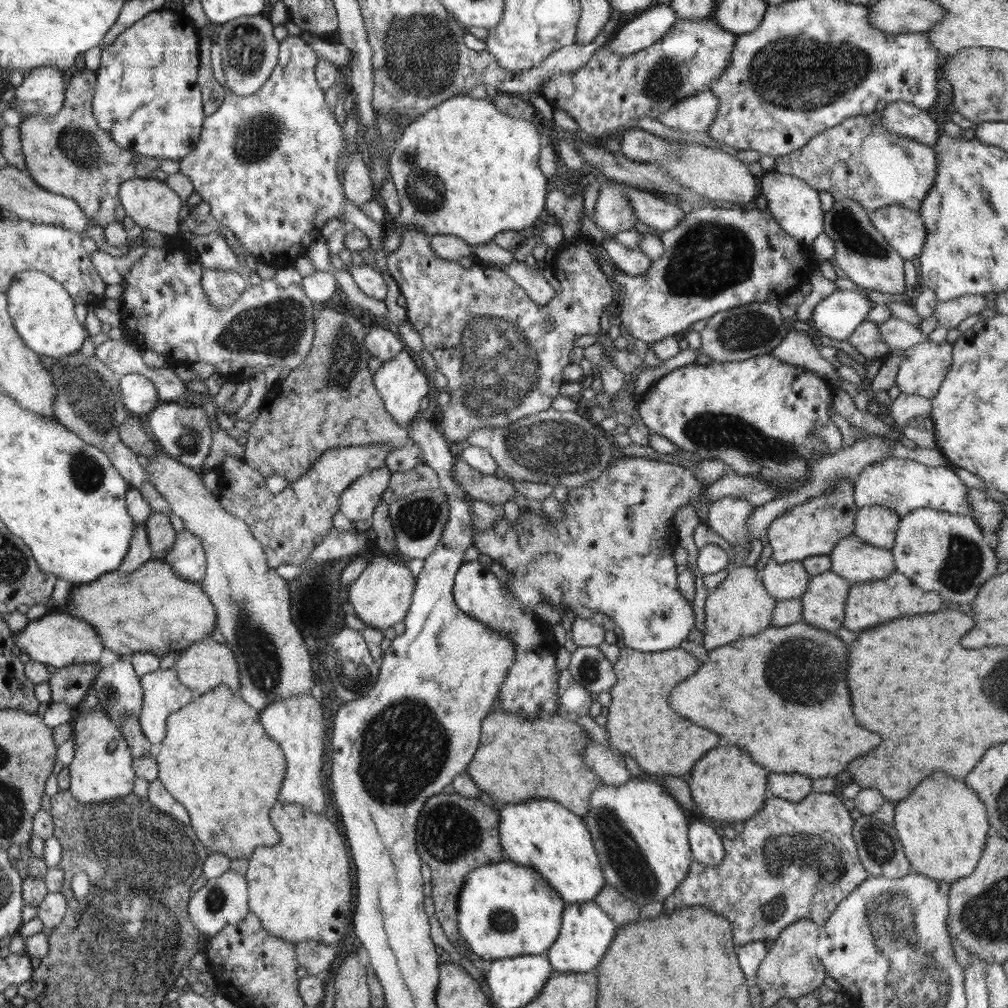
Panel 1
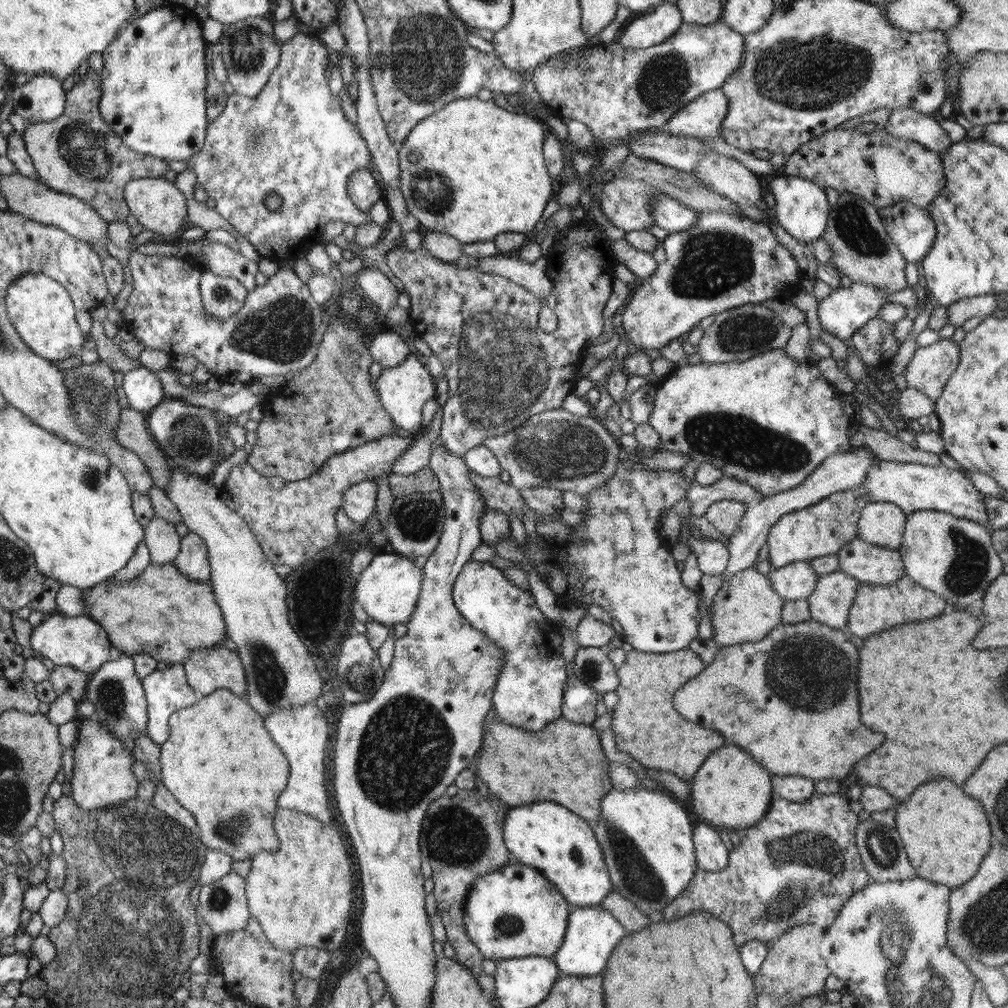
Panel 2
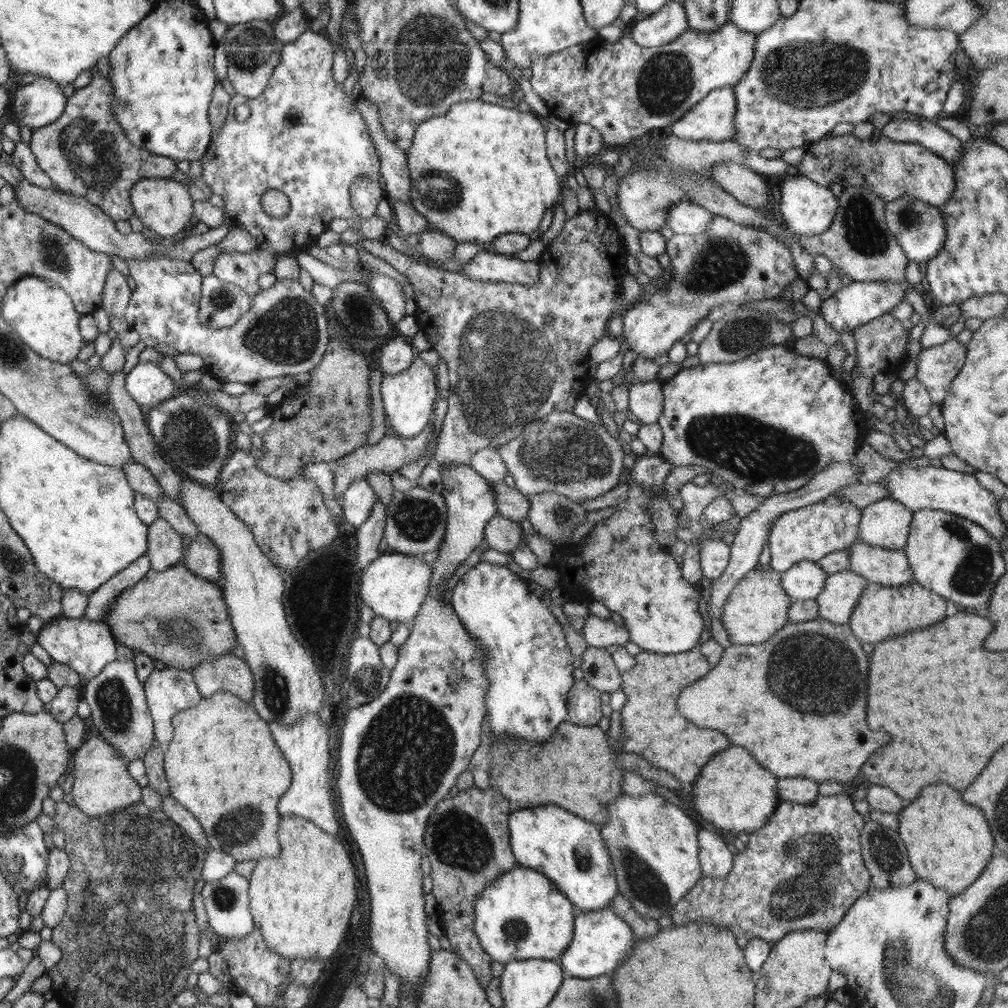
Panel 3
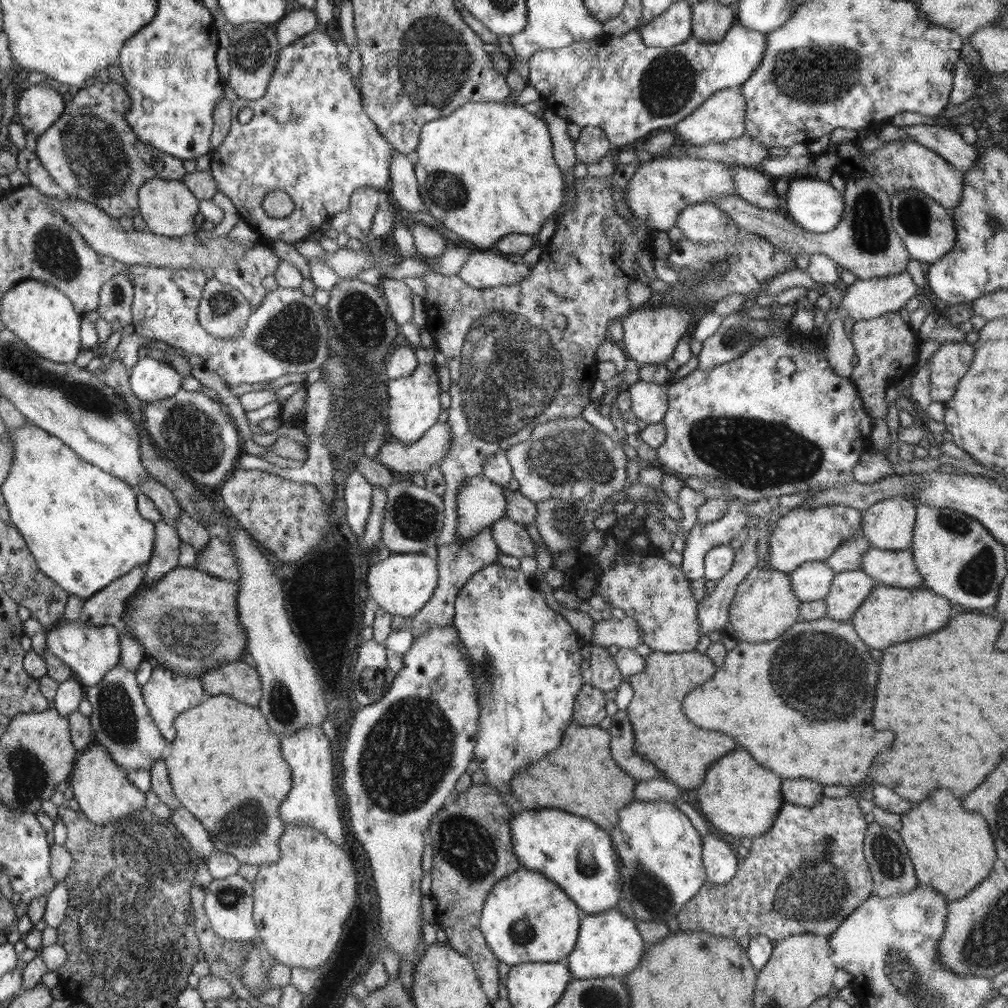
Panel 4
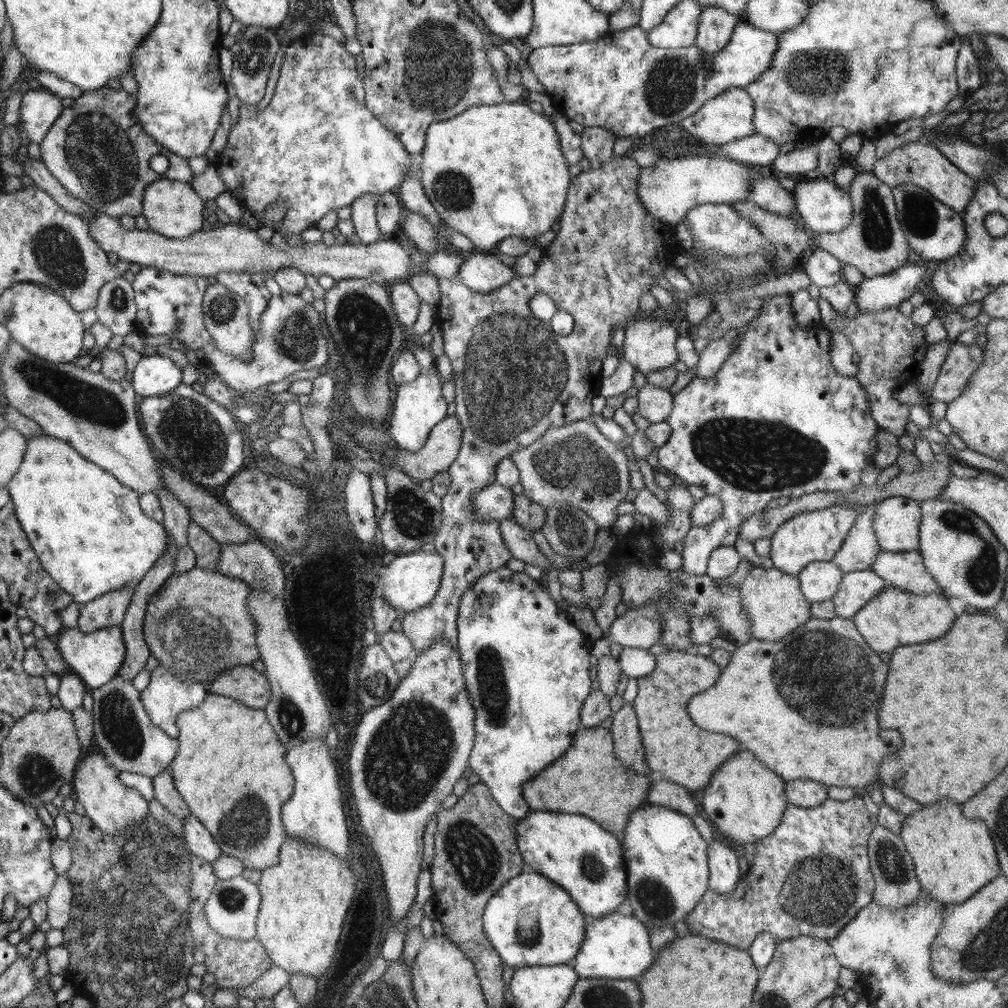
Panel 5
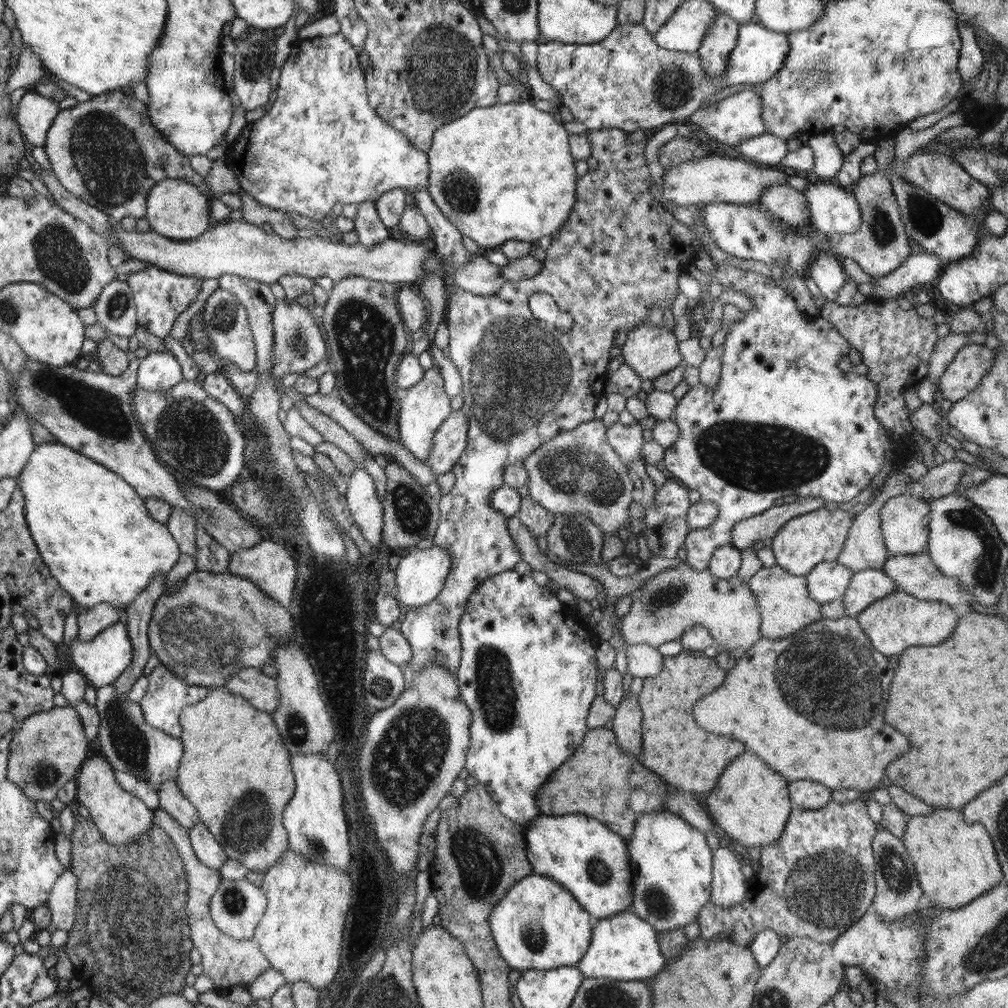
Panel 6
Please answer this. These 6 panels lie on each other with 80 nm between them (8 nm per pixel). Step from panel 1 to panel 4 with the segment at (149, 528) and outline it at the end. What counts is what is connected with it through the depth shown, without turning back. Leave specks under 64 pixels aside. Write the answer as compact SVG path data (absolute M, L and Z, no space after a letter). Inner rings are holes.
M164 519L154 523L154 548L142 583L151 583L179 566L180 537Z

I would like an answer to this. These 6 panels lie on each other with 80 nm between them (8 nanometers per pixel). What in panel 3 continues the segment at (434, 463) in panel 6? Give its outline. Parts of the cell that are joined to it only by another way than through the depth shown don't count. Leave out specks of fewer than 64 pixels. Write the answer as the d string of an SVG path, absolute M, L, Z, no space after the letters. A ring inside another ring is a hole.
M427 426L419 435L412 438L404 438L398 436L398 434L393 434L388 431L381 440L375 445L362 445L339 458L336 464L332 465L333 479L334 479L334 494L339 500L343 497L345 490L348 488L349 484L352 484L353 480L362 480L367 478L367 474L384 472L392 474L394 472L398 473L403 466L408 464L413 464L415 460L418 460L420 456L424 454L426 444L429 440L432 440L432 427Z

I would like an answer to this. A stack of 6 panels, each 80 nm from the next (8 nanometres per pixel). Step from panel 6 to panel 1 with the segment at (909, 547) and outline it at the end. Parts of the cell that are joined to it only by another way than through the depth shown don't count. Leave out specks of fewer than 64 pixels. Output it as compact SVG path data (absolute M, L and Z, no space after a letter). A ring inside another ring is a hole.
M883 506L860 507L853 535L876 548L891 549L901 517Z

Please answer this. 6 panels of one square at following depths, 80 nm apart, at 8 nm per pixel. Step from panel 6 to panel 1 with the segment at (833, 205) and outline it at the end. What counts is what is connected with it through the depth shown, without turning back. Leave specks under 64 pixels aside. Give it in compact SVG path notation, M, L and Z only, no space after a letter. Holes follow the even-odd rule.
M776 170L766 171L760 180L760 190L768 201L768 211L782 230L810 249L812 241L824 232L825 213L821 209L820 192L803 180L792 175L782 175Z

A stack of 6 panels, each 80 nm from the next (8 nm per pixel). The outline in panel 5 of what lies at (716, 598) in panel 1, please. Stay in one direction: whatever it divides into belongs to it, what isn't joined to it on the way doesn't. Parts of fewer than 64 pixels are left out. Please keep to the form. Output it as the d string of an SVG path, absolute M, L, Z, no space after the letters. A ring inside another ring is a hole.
M754 566L738 587L741 603L751 622L751 635L756 640L780 640L813 617L811 603L802 594L796 575L782 572L776 567L764 569L763 566Z

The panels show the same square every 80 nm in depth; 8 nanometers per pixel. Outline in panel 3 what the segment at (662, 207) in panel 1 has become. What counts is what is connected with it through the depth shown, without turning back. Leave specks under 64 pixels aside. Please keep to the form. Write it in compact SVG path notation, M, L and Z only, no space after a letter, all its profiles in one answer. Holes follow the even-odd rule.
M689 202L674 204L668 210L666 227L675 234L698 236L708 231L714 215L706 208Z

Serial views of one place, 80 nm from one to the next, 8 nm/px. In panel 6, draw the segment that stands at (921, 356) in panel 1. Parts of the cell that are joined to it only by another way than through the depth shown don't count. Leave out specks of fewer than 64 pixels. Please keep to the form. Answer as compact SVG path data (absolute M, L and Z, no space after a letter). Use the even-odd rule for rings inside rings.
M968 343L954 355L952 362L936 384L938 399L955 403L962 400L987 375L995 359L995 351L984 344Z

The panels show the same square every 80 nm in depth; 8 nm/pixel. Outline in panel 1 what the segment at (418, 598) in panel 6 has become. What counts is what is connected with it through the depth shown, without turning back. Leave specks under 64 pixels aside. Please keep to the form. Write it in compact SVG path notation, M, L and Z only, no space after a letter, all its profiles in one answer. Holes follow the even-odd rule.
M389 556L375 557L368 566L348 585L347 598L355 616L365 626L371 626L385 631L396 623L403 622L408 612L412 595L417 581L414 581L408 568L408 562L389 558Z

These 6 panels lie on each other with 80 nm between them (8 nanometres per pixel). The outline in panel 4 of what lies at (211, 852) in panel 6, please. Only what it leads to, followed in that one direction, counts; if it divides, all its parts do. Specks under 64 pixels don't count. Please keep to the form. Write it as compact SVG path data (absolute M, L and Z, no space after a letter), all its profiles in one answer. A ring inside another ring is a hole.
M180 807L172 810L172 816L169 817L169 820L184 835L198 856L204 860L211 855L212 851L216 850L203 824L186 808Z

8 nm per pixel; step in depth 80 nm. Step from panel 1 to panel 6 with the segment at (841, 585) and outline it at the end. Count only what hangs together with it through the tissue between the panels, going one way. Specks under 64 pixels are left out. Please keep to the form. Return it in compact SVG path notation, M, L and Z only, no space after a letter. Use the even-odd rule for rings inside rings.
M883 570L855 571L846 592L841 596L844 612L848 617L856 617L874 601L883 599L899 586Z

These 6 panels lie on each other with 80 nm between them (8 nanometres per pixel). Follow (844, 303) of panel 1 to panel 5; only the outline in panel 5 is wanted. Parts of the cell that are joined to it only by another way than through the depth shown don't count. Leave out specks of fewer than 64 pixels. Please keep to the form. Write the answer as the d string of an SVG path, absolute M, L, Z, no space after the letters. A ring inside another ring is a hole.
M913 256L906 265L887 275L864 280L857 286L854 302L859 312L878 312L898 307L913 295L916 287L928 272L928 261Z

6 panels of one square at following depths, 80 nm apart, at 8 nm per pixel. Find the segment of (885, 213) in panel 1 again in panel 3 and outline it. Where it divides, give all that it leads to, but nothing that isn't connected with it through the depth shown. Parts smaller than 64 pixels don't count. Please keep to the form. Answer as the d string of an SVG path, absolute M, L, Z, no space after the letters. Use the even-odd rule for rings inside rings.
M904 195L890 203L886 203L886 225L888 231L896 237L898 244L903 248L909 261L915 263L927 262L944 248L946 229L944 229L944 217L940 207L934 207L912 197Z

